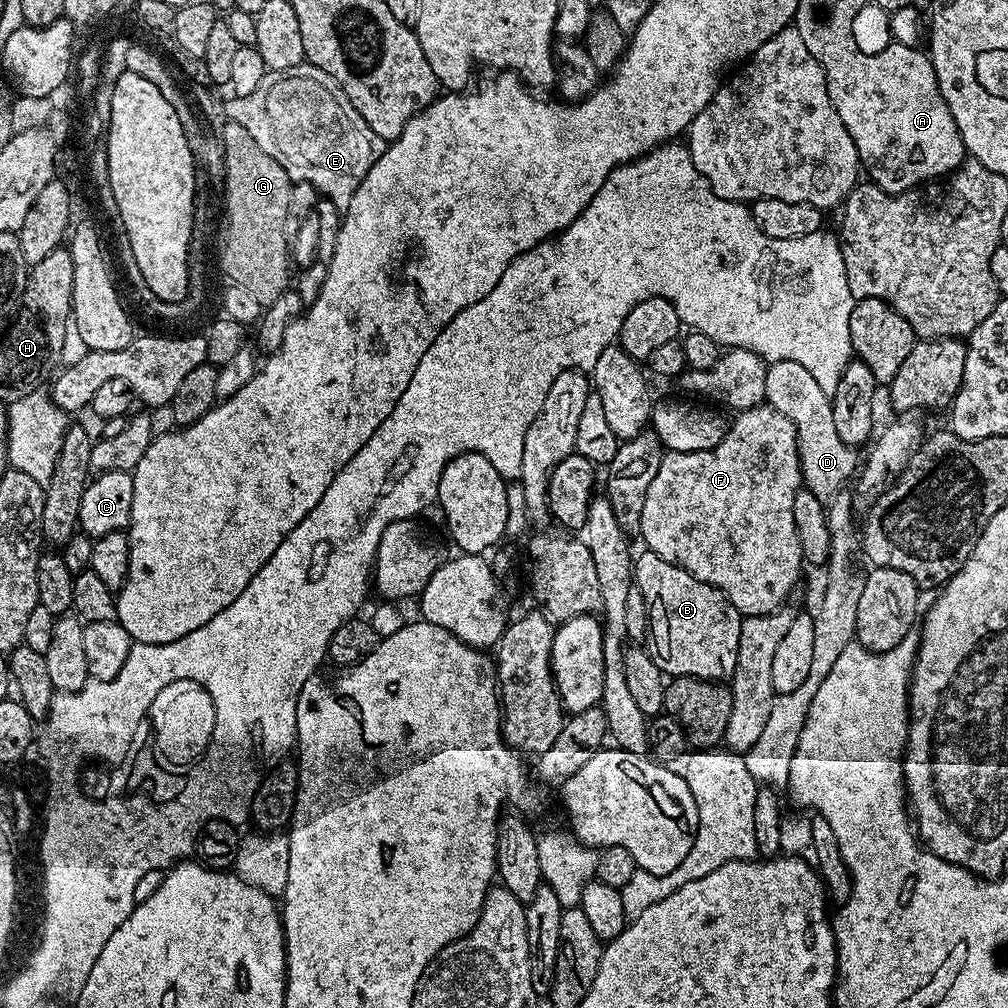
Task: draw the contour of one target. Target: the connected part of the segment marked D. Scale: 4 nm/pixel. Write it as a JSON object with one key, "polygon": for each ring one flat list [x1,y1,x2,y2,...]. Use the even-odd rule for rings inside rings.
{"polygon":[[774,362,768,364,765,376,766,394,764,399,769,408,778,410,778,414,784,414,790,420,798,438,798,458,800,459,800,479,803,487,811,491,820,499,828,502,839,492,845,491,848,479,855,477,858,472,856,466,857,449,842,442,838,433,834,430,832,415,832,401,830,397,818,386,817,380,811,376,810,370,804,369,799,362]]}

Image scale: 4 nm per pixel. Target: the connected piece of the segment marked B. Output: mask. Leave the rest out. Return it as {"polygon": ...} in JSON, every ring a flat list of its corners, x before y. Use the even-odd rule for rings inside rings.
{"polygon":[[644,550,634,560,634,583,642,590,648,607,650,648,665,677,693,676,709,682,724,682,738,662,739,610,718,588,694,578,686,570]]}

